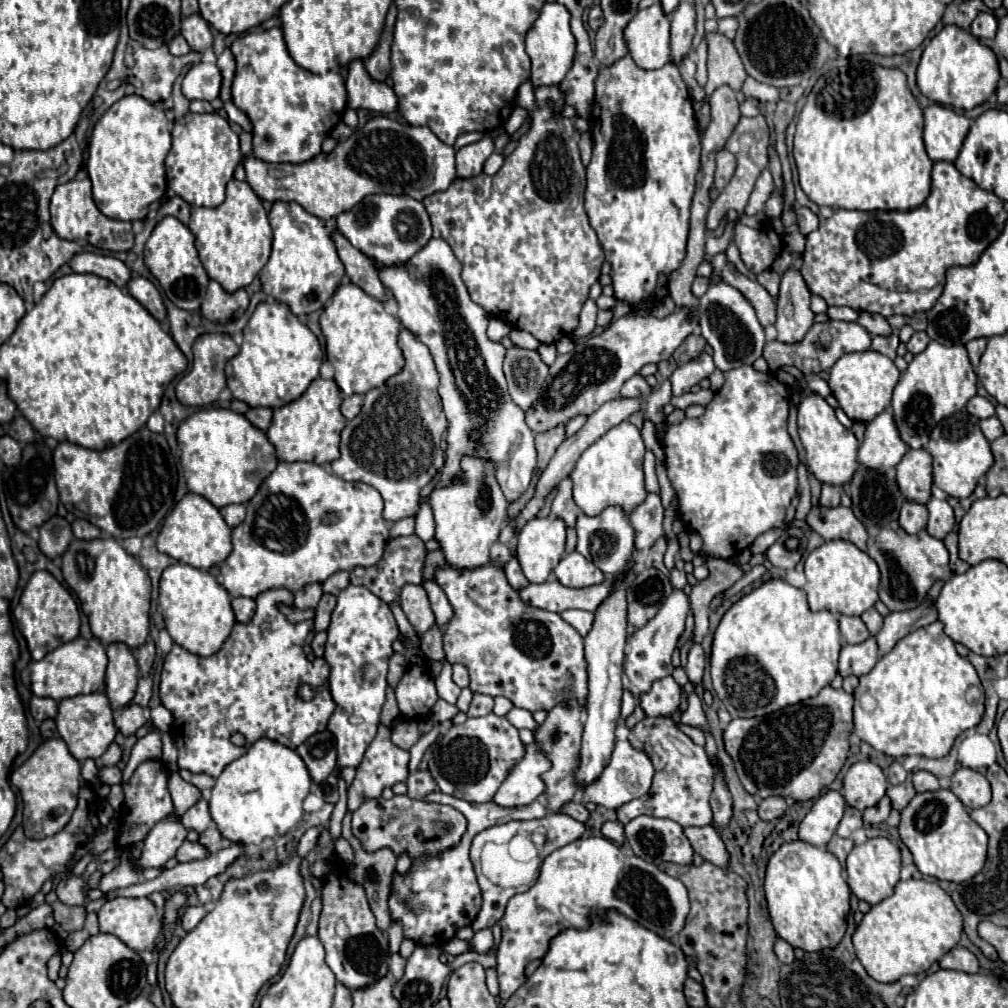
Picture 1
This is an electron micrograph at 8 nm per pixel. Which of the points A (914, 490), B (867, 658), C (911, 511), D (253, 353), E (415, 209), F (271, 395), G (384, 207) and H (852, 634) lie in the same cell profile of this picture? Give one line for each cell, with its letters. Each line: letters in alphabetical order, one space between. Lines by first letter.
A
B
C
D F
E G
H

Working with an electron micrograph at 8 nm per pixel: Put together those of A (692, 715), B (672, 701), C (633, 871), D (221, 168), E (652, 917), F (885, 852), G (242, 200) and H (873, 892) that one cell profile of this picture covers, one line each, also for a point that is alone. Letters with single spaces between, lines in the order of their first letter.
A
B
C E
D
F H
G

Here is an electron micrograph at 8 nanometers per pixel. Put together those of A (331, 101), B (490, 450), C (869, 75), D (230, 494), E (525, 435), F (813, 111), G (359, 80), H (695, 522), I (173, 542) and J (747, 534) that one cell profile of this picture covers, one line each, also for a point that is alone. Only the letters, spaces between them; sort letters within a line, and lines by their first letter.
A
B E
C F
D
G
H J
I

